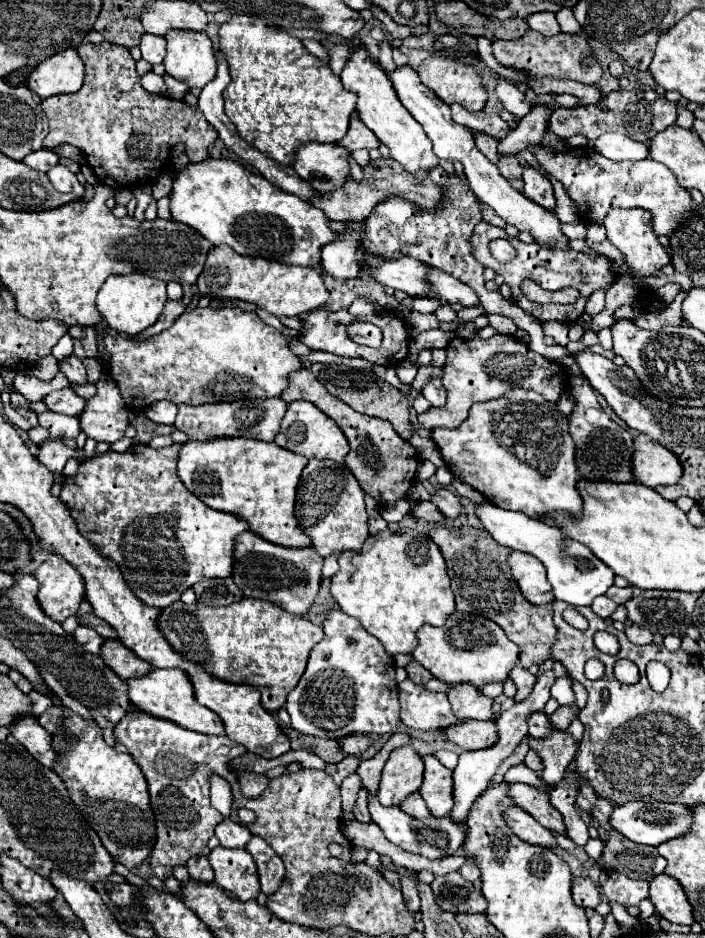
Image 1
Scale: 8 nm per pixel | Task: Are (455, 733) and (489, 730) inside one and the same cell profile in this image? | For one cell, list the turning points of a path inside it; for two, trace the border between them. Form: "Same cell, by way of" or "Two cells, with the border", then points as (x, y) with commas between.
Same cell, by way of (472, 727)

